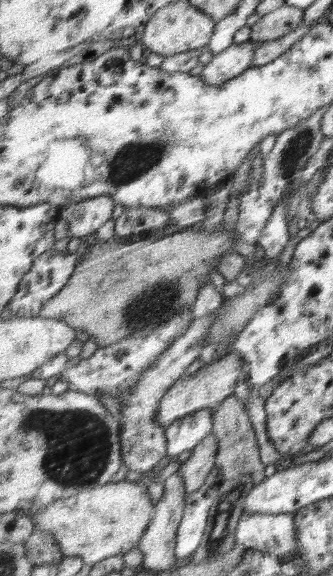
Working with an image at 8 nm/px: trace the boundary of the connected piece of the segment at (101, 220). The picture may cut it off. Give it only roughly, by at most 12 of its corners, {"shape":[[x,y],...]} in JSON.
{"shape":[[104,195],[67,205],[59,219],[71,237],[92,239],[113,218]]}

